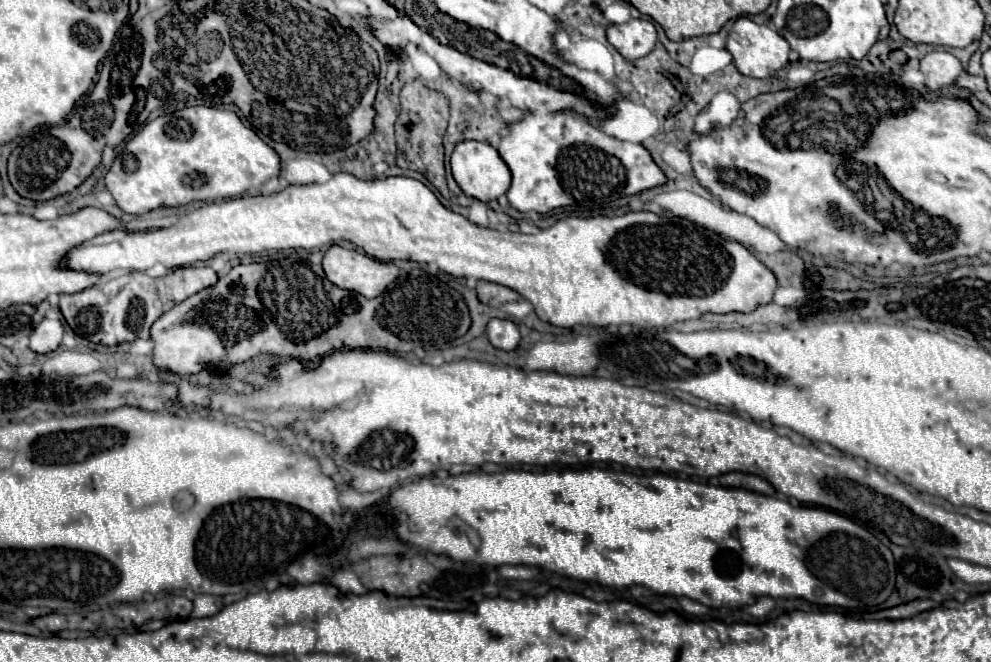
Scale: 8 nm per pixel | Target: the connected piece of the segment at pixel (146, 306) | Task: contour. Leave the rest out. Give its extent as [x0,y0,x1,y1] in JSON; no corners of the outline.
[60,266,218,346]

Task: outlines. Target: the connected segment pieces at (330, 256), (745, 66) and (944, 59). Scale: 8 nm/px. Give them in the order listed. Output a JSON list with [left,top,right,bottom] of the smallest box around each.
[[322,246,399,298],[726,18,790,78],[920,50,962,92]]

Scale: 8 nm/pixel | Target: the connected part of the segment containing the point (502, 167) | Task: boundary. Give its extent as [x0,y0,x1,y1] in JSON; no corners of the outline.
[450,140,510,202]

